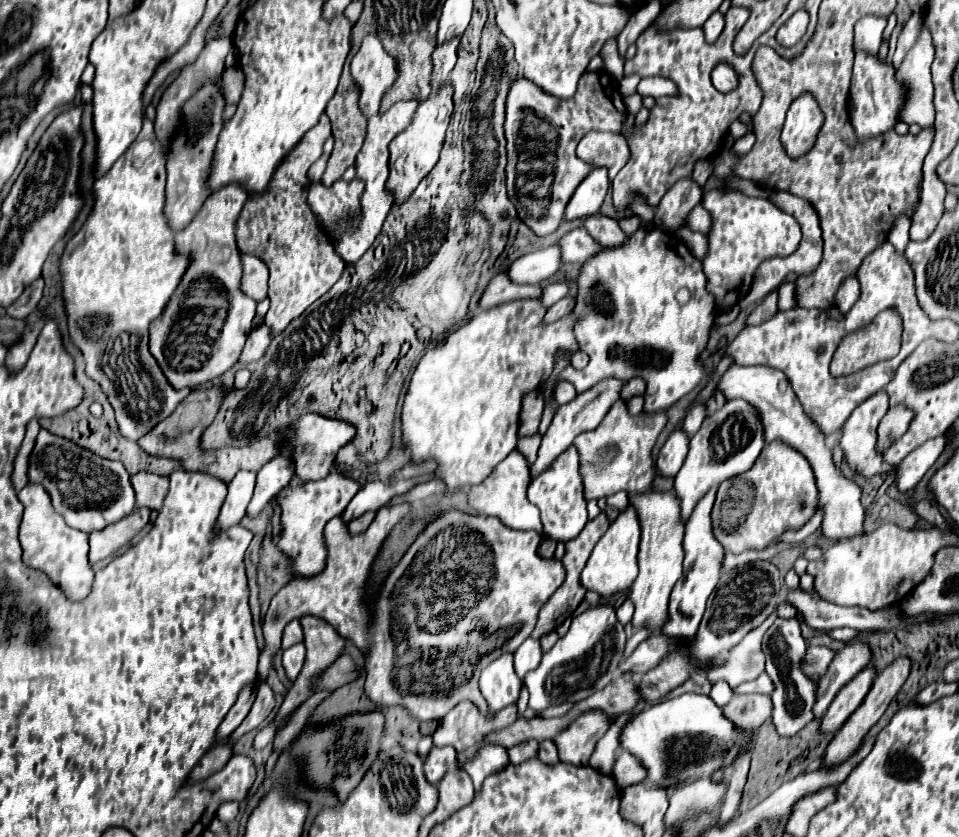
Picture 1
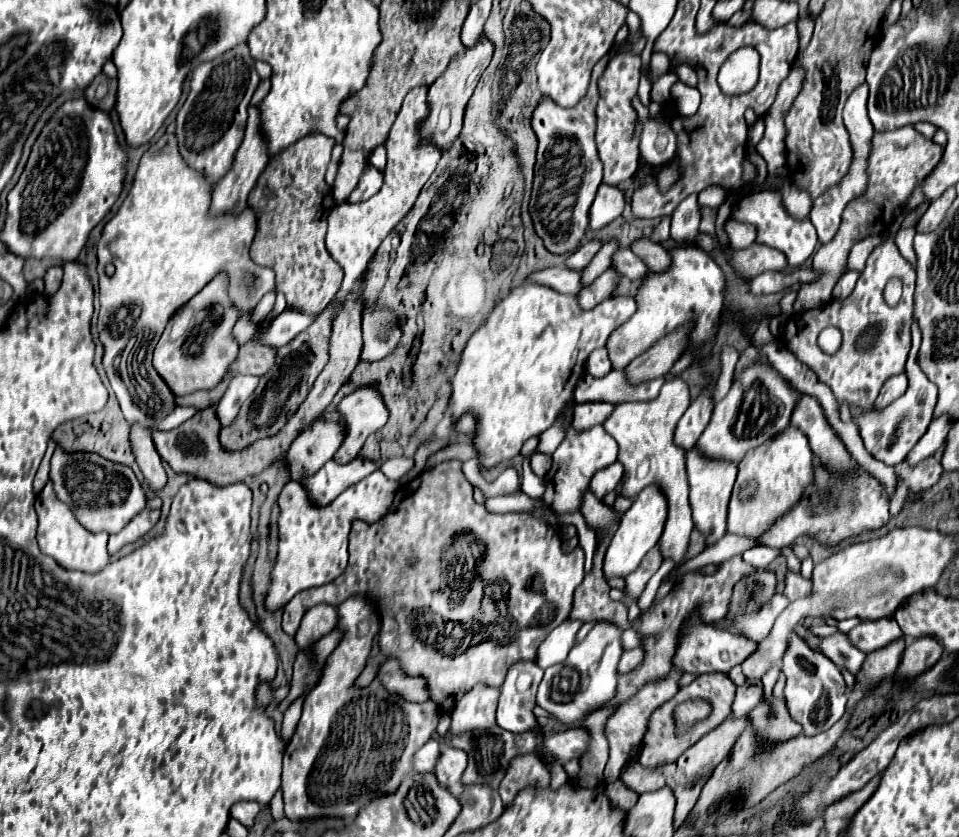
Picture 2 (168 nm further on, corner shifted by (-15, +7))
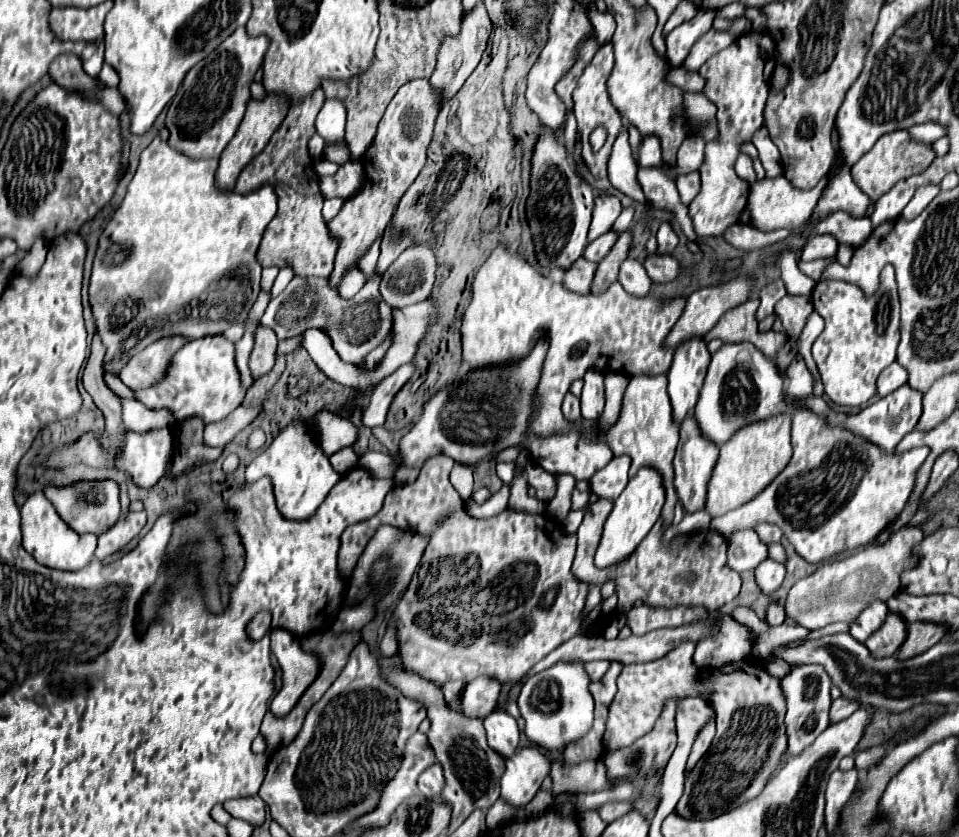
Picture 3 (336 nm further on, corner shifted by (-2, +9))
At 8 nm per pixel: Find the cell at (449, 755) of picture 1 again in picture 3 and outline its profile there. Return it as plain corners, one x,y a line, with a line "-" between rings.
434,763
432,767
428,767
420,777
418,777
418,789
424,797
438,801
440,793
444,787
444,773
442,773
442,765

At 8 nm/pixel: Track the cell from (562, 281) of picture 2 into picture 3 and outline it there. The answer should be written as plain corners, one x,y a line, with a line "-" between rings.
576,259
566,271
564,271
564,281
562,285
574,293
586,295
590,291
590,283
596,271
596,263
590,263
586,259

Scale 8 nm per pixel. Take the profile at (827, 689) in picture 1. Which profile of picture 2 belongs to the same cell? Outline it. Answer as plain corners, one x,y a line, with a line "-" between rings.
883,617
877,621
863,621
863,625
857,625
849,633
851,643
863,649
865,653
877,651
889,645
891,641
897,641
899,637
903,637
903,633
893,617

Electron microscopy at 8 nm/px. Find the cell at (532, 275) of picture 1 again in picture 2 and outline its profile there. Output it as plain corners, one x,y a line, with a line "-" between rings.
593,239
593,241
583,243
575,253
569,255
567,267
569,267
569,269
585,269
585,267
591,263
591,259
595,257
595,253
601,249
601,245
603,245
603,243
601,243
599,239

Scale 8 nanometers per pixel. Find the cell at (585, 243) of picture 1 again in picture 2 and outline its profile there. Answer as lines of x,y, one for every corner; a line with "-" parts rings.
619,249
615,255
613,255
613,265
617,267
617,271
625,277
629,277
631,281
641,281
645,275
647,275
647,265
635,257
633,251
629,249

